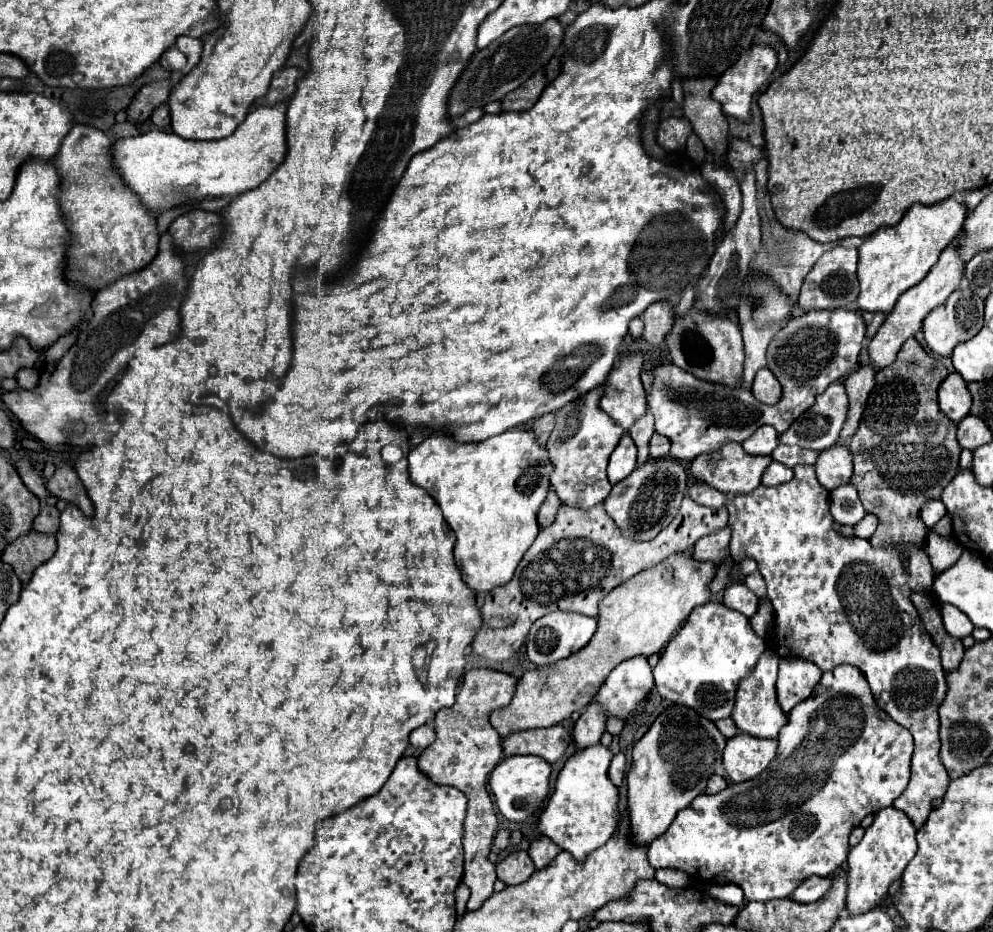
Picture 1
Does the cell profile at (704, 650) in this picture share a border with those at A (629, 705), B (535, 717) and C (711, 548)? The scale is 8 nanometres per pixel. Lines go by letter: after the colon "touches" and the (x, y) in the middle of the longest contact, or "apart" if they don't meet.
A: touches (653, 677)
B: touches (683, 623)
C: apart

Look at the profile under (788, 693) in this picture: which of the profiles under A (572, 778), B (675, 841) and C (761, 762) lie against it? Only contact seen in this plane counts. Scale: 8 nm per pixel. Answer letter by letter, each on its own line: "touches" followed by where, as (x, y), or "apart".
A: apart
B: touches (808, 696)
C: apart

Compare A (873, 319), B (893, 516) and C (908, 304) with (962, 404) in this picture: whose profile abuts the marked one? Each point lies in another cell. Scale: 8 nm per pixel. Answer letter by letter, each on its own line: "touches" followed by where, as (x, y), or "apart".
A: apart
B: touches (938, 402)
C: apart

